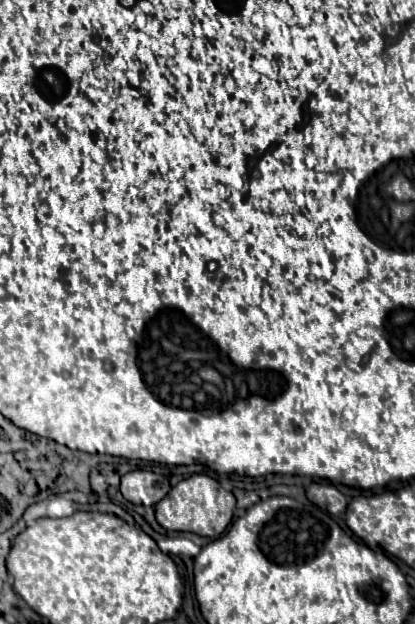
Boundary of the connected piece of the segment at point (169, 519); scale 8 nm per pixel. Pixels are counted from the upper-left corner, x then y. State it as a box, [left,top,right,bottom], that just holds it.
[155,475,236,537]

